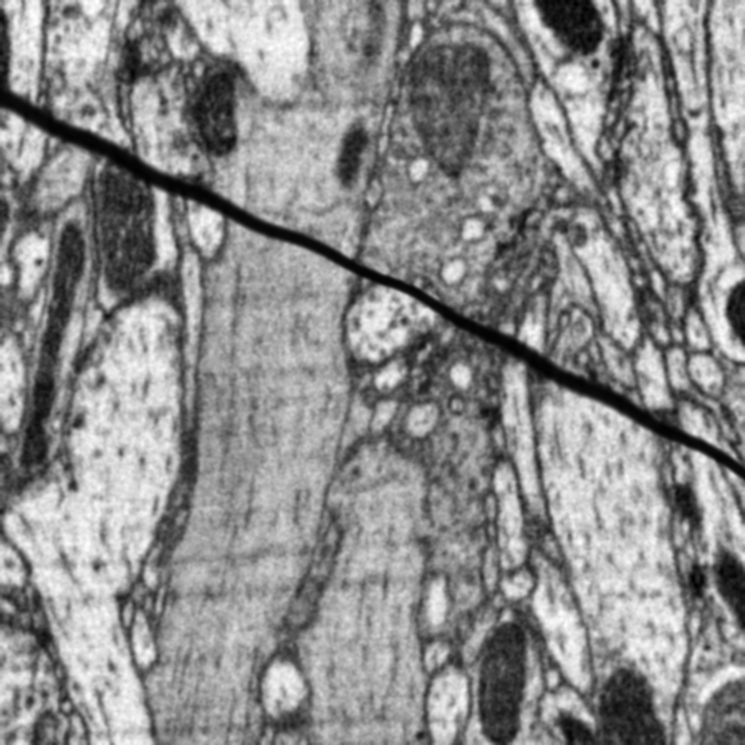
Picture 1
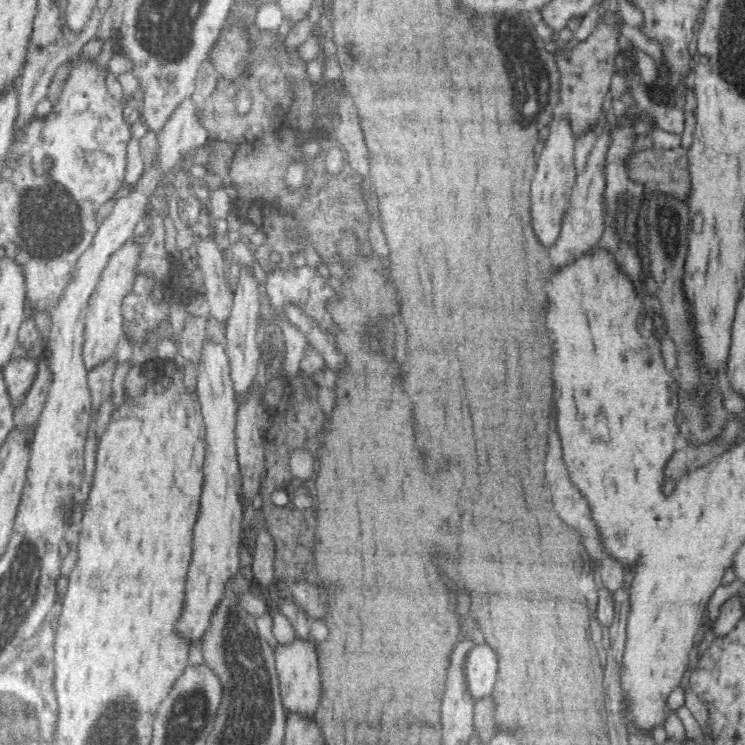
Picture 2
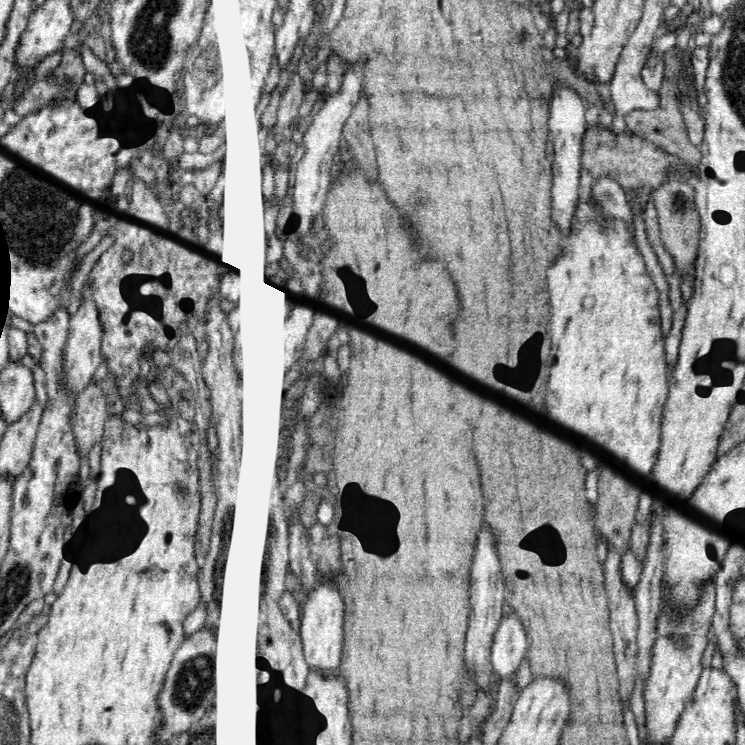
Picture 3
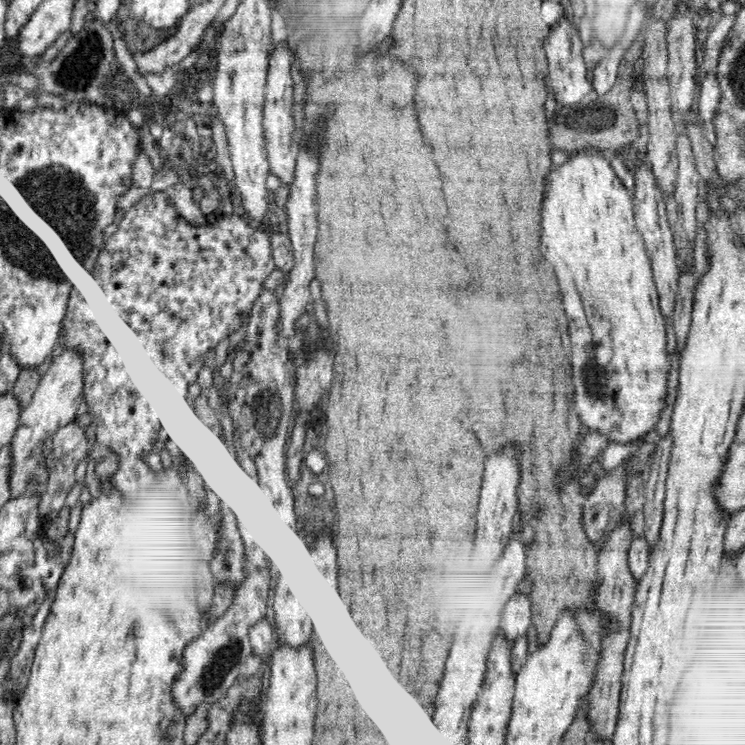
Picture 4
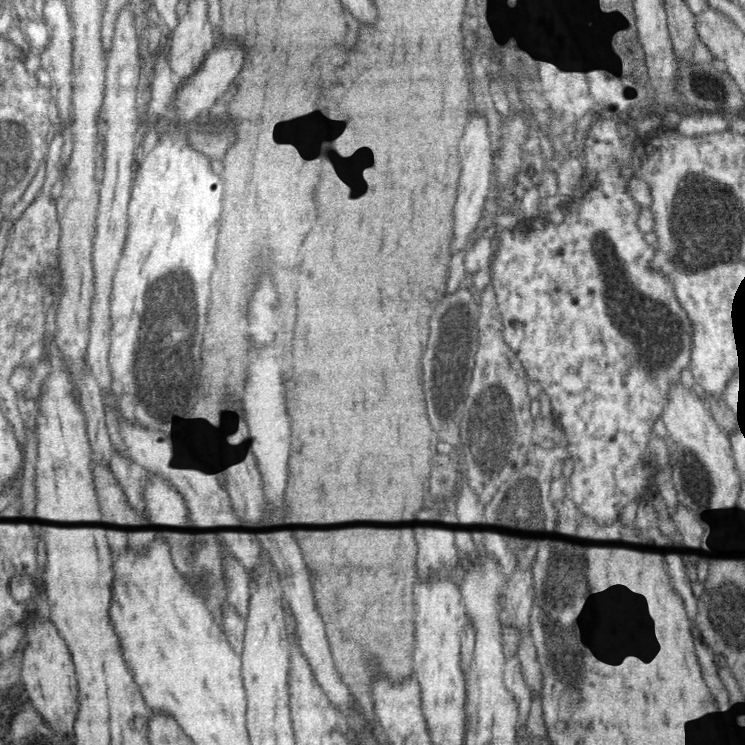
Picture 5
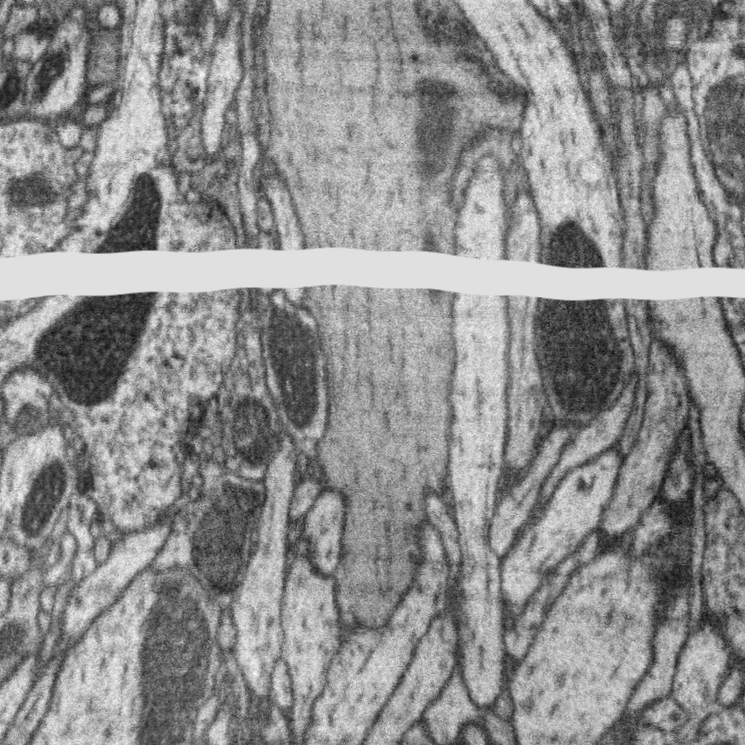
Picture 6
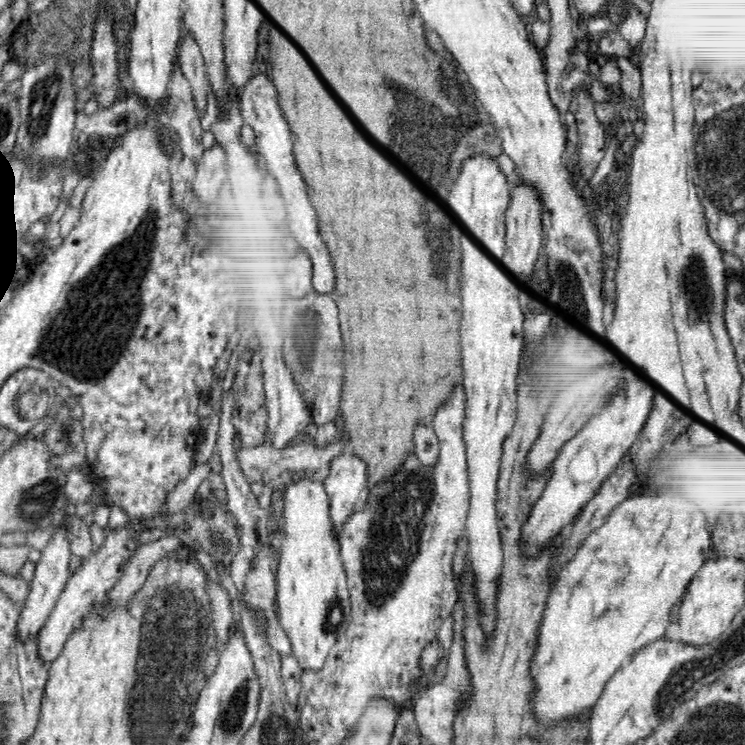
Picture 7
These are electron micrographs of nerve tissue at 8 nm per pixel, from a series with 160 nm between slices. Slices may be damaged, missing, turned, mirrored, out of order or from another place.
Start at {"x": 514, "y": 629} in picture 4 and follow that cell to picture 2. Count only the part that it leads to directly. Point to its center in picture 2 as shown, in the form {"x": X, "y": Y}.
{"x": 480, "y": 669}

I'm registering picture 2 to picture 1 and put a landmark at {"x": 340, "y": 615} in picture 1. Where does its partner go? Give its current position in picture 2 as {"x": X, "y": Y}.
{"x": 408, "y": 622}

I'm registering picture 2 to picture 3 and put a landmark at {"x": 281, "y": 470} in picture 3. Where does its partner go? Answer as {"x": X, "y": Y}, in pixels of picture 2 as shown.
{"x": 258, "y": 482}

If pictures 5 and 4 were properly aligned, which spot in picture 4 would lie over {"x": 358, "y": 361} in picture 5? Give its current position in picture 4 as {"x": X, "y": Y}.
{"x": 402, "y": 342}

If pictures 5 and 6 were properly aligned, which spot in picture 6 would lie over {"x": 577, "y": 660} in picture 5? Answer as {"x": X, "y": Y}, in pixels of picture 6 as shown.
{"x": 168, "y": 689}

